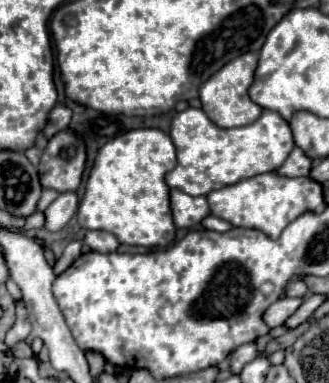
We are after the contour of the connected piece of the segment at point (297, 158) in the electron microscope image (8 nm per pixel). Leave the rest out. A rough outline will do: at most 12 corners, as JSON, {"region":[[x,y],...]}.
{"region":[[295,146],[277,174],[309,176],[311,160]]}

